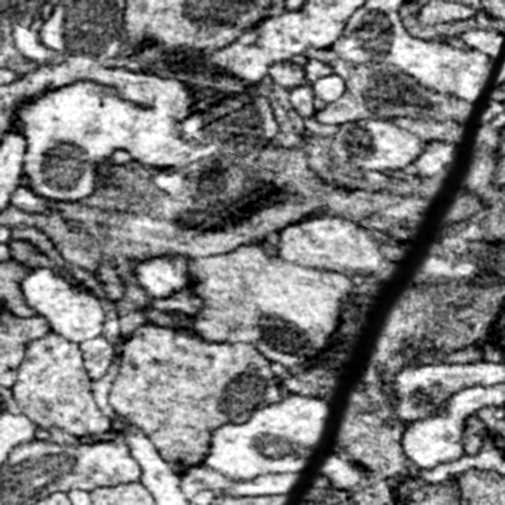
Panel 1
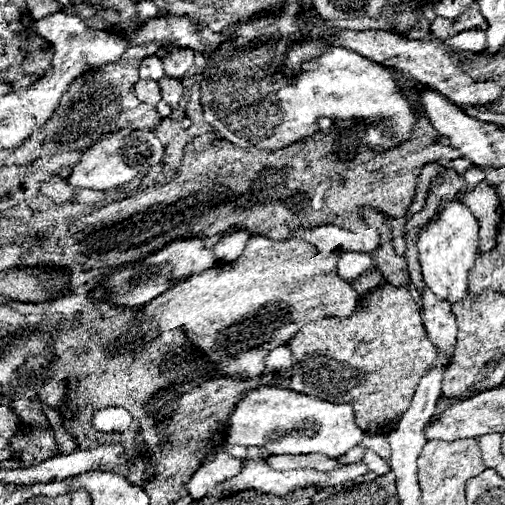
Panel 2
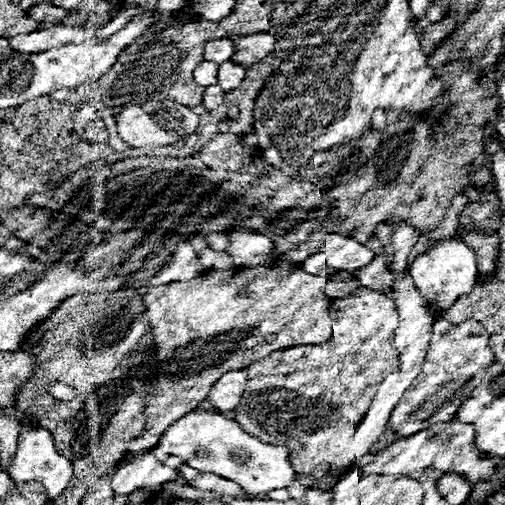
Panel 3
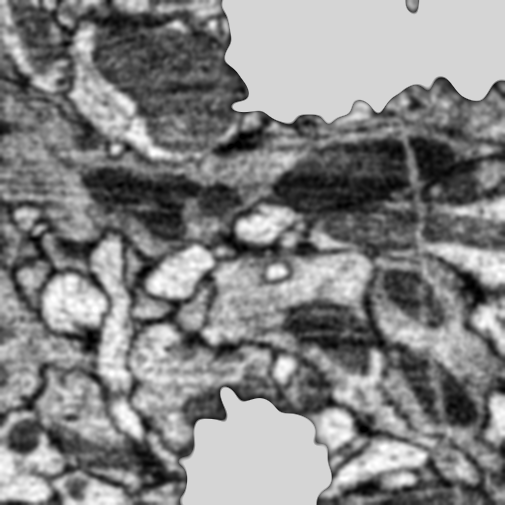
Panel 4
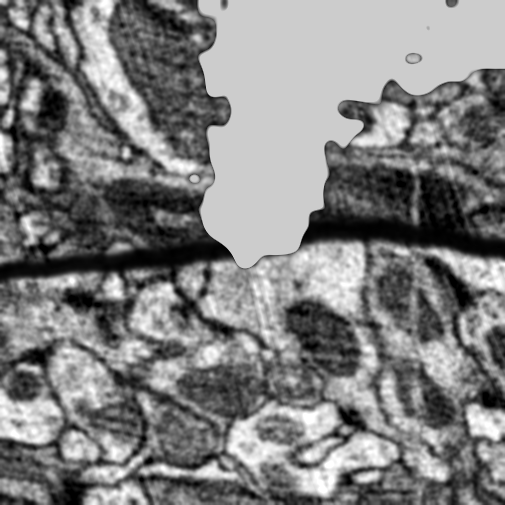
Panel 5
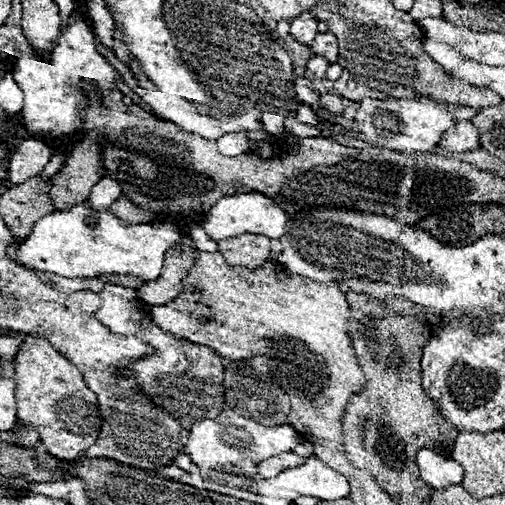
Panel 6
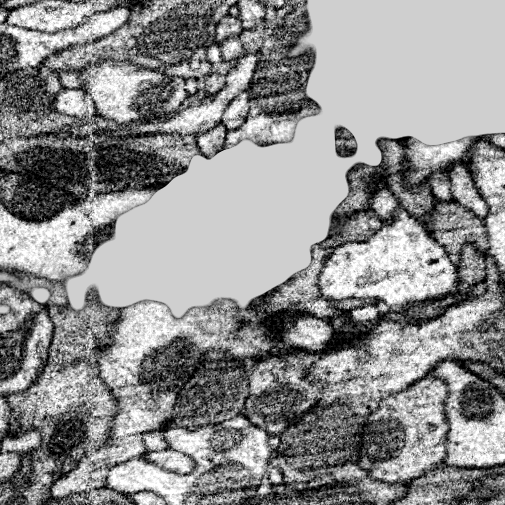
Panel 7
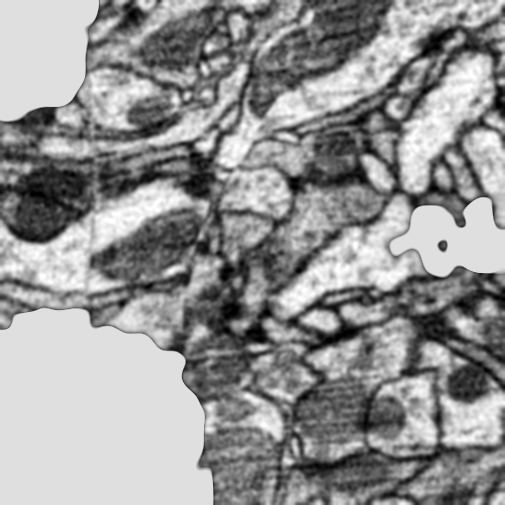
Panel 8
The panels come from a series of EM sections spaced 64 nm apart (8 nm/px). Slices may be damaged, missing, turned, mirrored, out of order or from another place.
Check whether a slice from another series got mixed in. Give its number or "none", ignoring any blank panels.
none

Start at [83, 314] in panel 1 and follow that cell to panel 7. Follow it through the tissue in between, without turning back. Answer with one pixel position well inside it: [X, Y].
[402, 265]

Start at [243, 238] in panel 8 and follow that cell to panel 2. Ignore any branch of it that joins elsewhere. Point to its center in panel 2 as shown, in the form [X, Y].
[187, 256]

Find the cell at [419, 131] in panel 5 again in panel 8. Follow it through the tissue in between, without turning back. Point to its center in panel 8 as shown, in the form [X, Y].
[71, 115]

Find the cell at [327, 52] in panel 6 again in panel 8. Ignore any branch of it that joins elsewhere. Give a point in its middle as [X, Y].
[216, 43]

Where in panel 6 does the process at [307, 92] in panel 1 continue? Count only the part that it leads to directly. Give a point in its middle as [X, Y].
[316, 65]

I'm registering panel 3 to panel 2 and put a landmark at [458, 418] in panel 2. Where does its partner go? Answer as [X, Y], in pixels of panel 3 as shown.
[403, 448]

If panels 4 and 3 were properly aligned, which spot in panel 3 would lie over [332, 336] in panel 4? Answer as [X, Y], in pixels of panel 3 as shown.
[182, 371]

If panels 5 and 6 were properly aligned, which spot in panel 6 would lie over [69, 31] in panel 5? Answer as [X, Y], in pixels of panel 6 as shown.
[119, 7]

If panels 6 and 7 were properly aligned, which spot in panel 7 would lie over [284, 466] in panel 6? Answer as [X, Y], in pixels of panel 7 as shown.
[174, 463]

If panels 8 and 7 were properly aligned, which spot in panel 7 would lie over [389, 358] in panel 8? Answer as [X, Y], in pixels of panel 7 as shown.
[387, 374]

